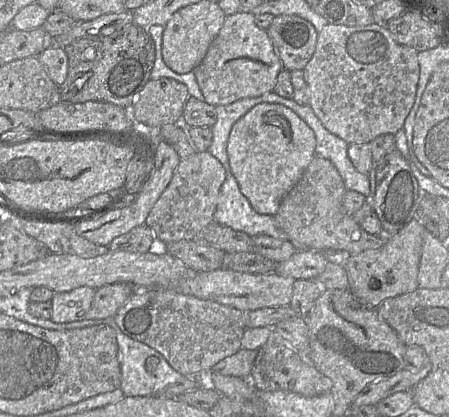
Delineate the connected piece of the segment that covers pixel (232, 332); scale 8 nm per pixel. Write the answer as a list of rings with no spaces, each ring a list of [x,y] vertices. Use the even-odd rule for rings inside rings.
[[[135,288],[114,318],[123,333],[158,351],[178,373],[205,377],[215,364],[242,349],[246,313],[169,289]]]

